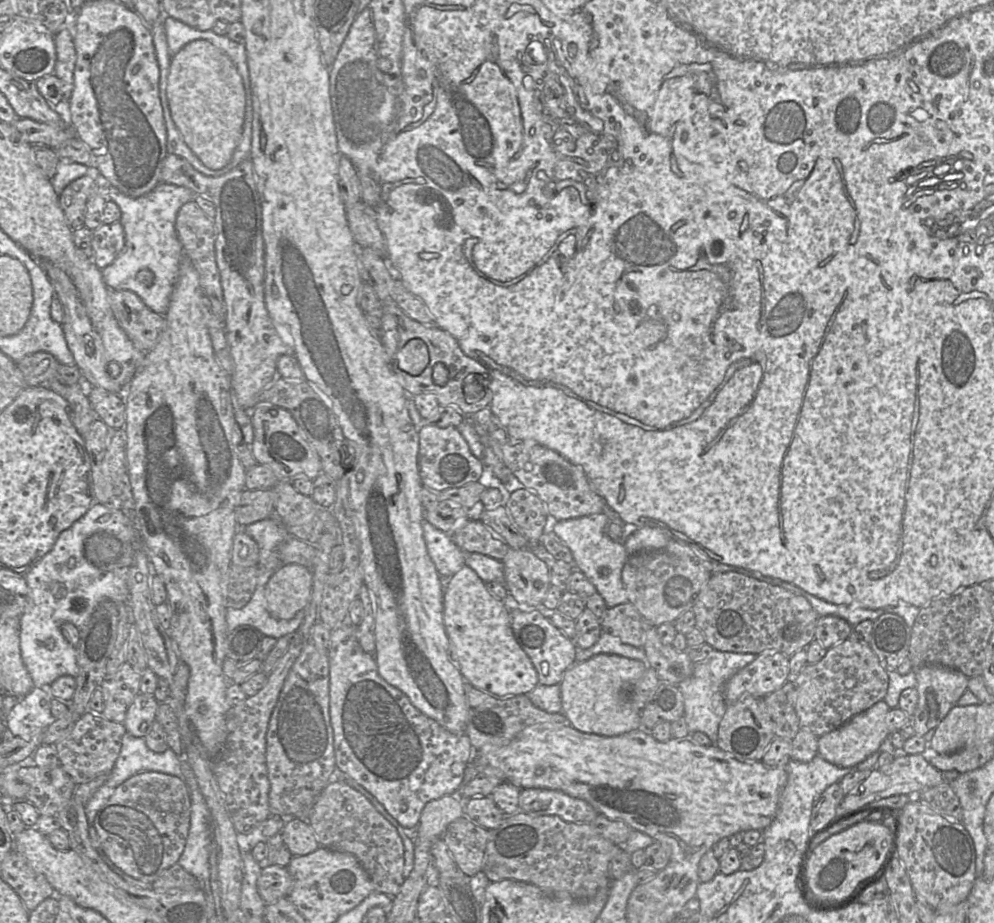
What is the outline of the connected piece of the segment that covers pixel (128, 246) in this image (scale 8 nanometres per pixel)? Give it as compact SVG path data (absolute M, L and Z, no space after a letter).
M107 180L99 181L99 192L117 204L121 211L120 223L125 233L125 248L112 264L101 270L103 280L110 290L128 290L136 293L153 312L165 319L171 295L179 276L183 248L175 230L177 213L182 205L192 201L195 194L186 187L160 183L151 192L132 198L112 186Z

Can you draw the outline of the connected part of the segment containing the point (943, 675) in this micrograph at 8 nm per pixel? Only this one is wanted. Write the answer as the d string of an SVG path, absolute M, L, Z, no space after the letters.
M924 665L915 667L914 670L917 679L918 703L912 717L912 725L915 735L924 738L929 730L935 729L948 712L957 706L957 701L968 689L969 678L958 670L939 665Z

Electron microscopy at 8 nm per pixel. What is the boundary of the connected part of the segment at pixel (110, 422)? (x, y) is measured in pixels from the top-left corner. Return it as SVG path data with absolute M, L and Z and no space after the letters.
M89 387L87 396L96 415L109 428L124 428L126 423L126 404L121 394L101 387Z

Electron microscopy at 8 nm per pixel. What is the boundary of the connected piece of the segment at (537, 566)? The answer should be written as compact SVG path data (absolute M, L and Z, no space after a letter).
M510 548L502 562L504 584L510 594L509 609L542 606L551 586L547 563L530 548Z

